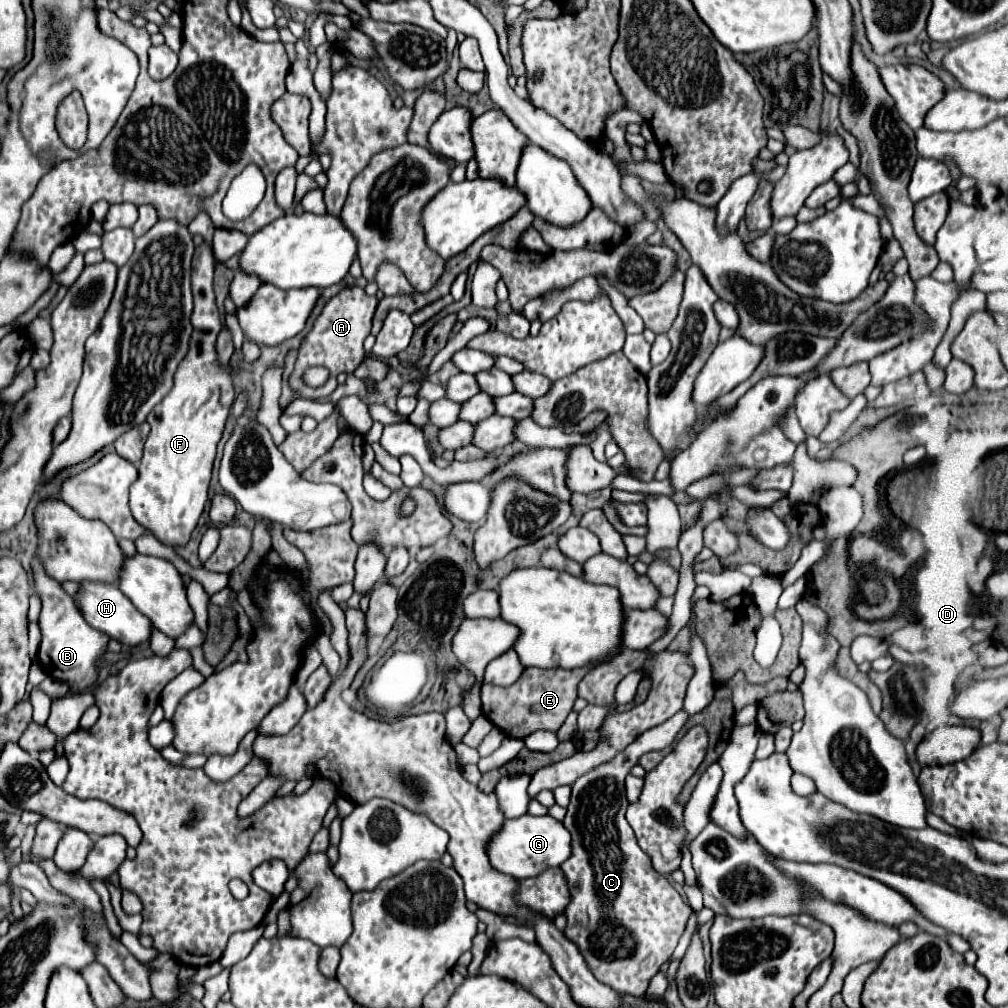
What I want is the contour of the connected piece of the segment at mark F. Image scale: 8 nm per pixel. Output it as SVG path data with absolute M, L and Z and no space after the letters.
M203 243L193 255L191 289L195 309L191 315L191 341L189 351L175 373L175 385L159 405L147 415L151 433L145 441L143 459L139 463L139 479L131 487L133 517L147 527L157 539L167 545L179 547L189 541L205 503L209 499L211 469L217 453L217 443L235 401L235 385L231 381L229 365L219 361L215 343L221 331L221 313L213 293L215 259L211 249Z

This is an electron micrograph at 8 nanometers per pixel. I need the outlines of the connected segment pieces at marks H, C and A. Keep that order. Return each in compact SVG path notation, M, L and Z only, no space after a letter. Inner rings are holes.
M81 583L81 593L75 597L83 617L87 623L103 633L107 633L111 639L121 641L125 647L143 647L151 641L153 623L147 619L147 615L139 613L139 609L117 589L107 583Z
M679 711L677 715L667 719L665 723L639 735L637 741L631 743L613 761L581 775L573 783L571 803L569 803L567 815L563 819L563 825L571 831L571 837L573 837L573 855L561 865L561 869L565 871L565 877L567 877L569 893L571 893L571 901L565 909L567 925L565 925L563 933L567 939L571 939L579 947L589 969L593 971L593 975L601 983L609 985L615 991L623 991L623 993L629 993L635 997L645 995L651 977L659 973L659 967L675 951L681 935L685 933L687 921L693 915L693 909L683 901L683 897L675 891L675 887L669 883L669 879L653 869L651 859L647 859L647 855L637 845L635 833L625 819L625 811L629 807L627 793L625 793L625 777L639 763L641 755L669 747L673 743L673 739L677 737L677 733L685 727L689 717L691 715L687 711Z
M361 287L343 289L337 297L333 297L325 305L325 309L317 317L311 333L303 339L301 349L299 349L299 357L295 361L295 369L293 369L291 377L289 377L291 387L295 391L299 391L303 399L329 397L337 387L337 375L339 373L353 373L359 367L359 363L365 357L363 341L371 331L371 319L373 319L373 313L375 313L375 305L377 305L377 297L367 297ZM309 367L325 367L325 369L329 369L327 383L321 385L321 387L309 387L303 381L303 373Z

